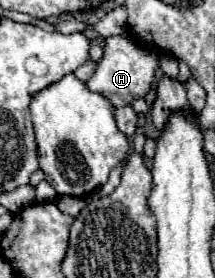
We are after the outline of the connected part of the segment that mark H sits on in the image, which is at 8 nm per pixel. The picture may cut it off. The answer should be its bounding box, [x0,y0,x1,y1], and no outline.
[86,35,158,107]

